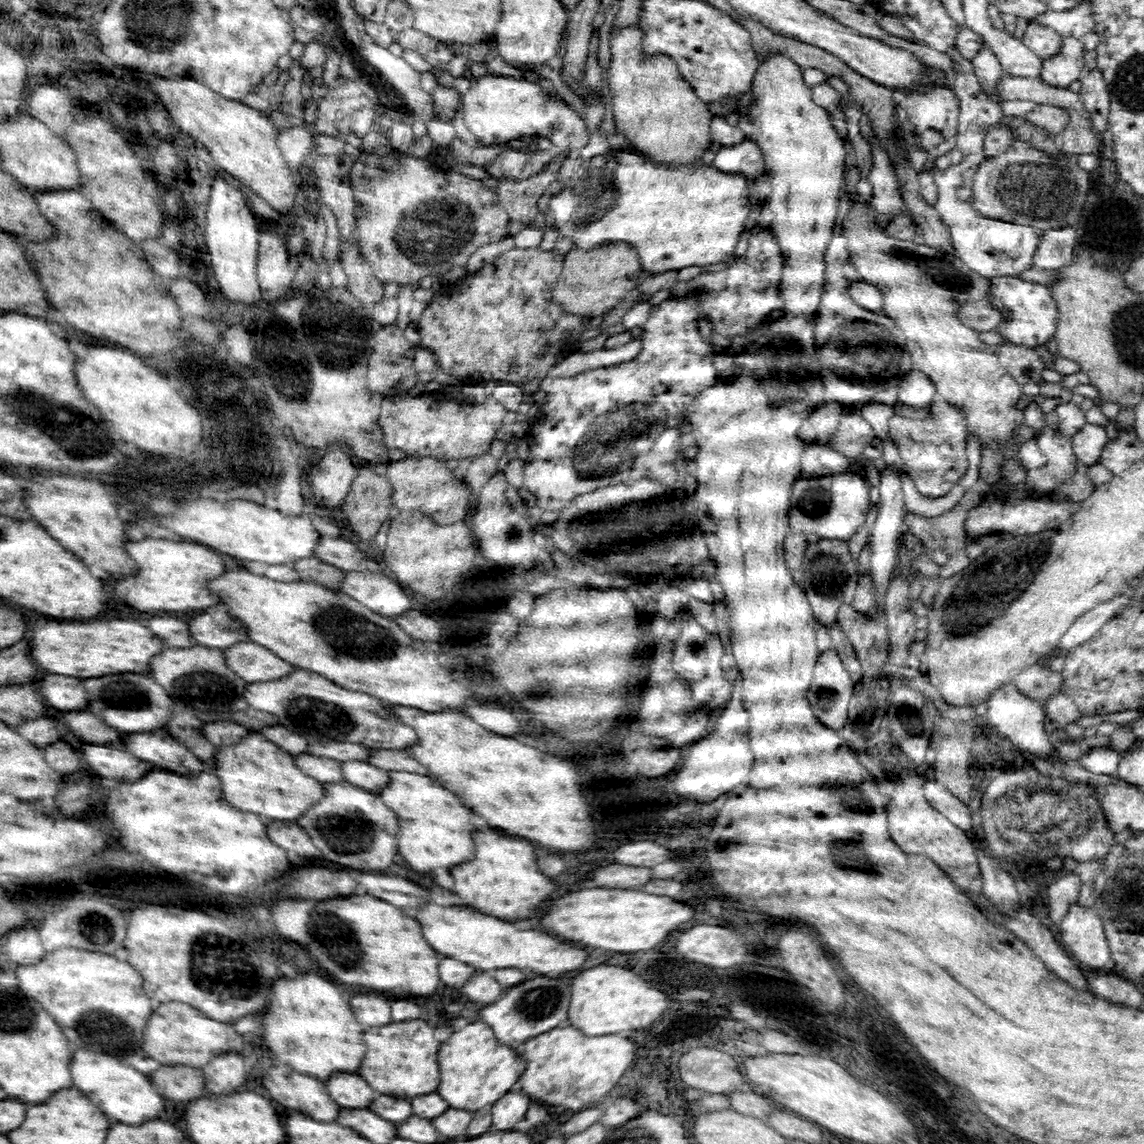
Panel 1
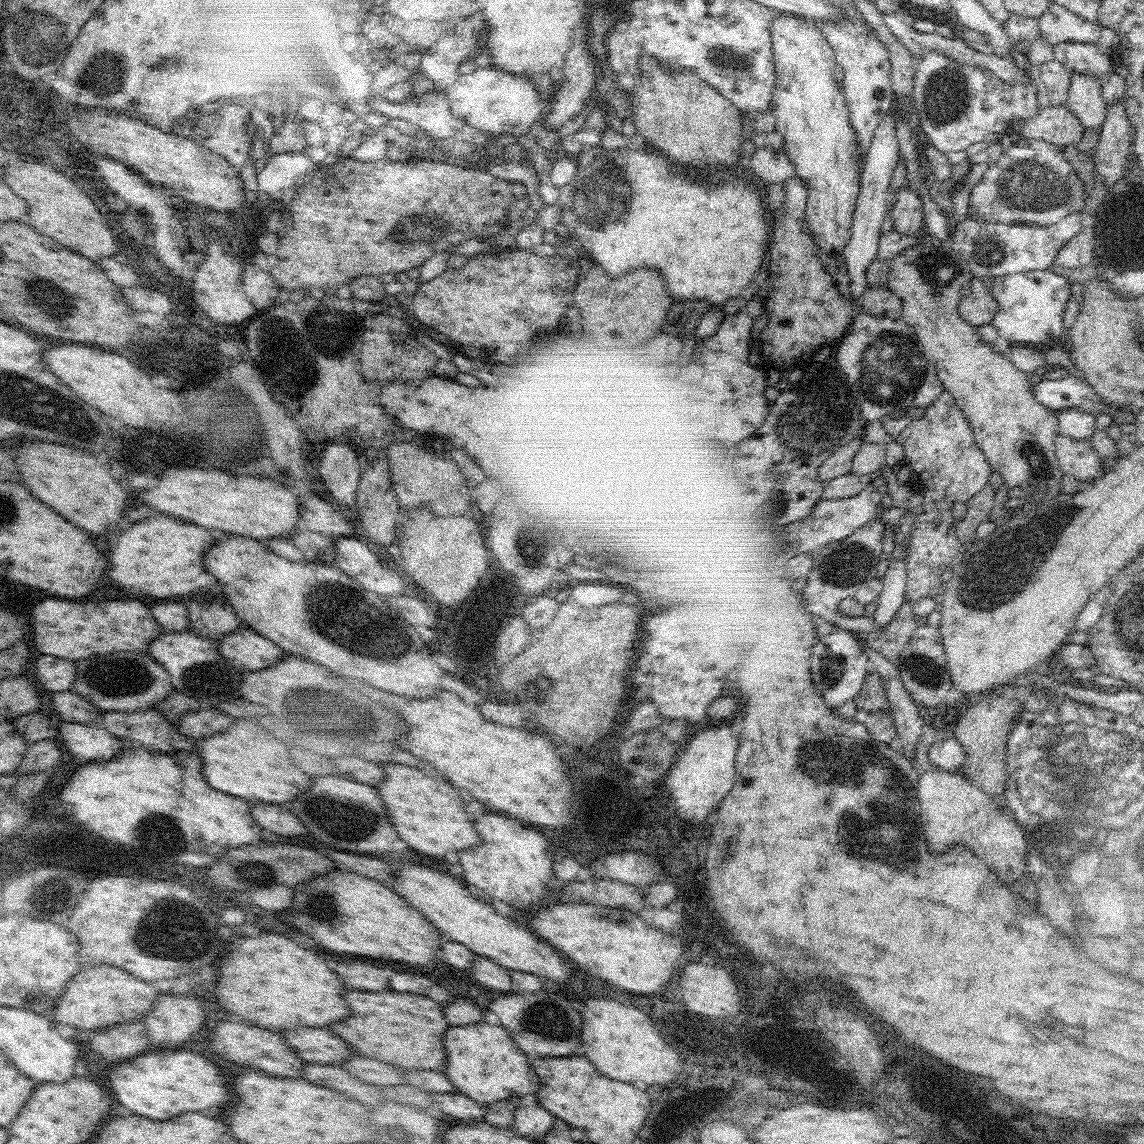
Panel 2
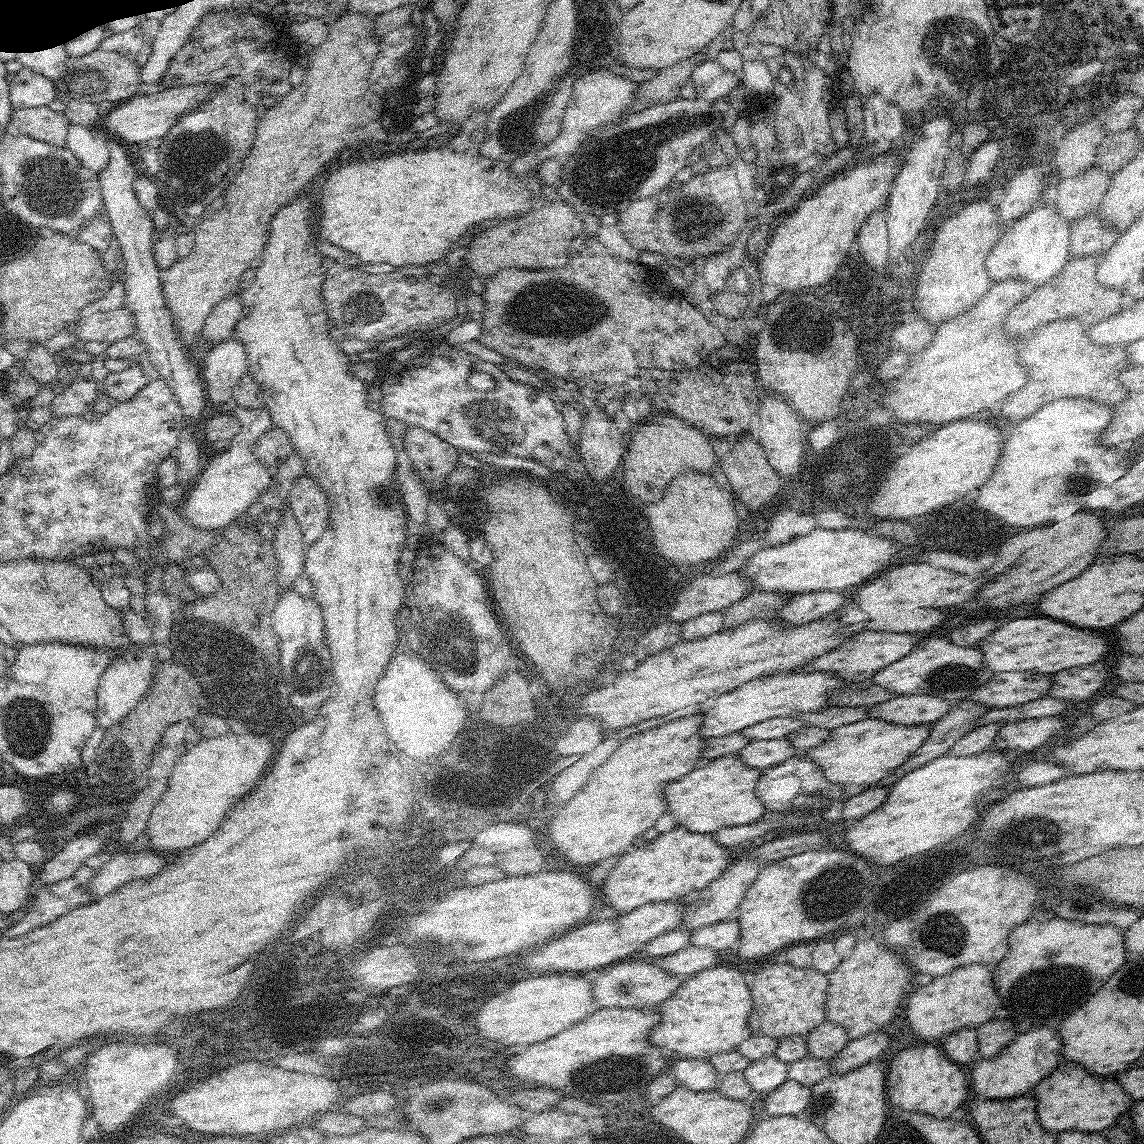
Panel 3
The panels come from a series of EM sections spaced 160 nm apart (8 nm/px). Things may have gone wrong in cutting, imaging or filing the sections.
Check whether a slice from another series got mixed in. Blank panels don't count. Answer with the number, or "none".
none

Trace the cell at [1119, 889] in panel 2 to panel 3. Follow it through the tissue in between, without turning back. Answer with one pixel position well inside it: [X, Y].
[12, 880]

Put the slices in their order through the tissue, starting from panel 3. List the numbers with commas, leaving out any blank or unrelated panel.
3, 1, 2

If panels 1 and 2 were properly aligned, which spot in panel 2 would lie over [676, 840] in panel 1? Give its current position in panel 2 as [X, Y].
[684, 847]

